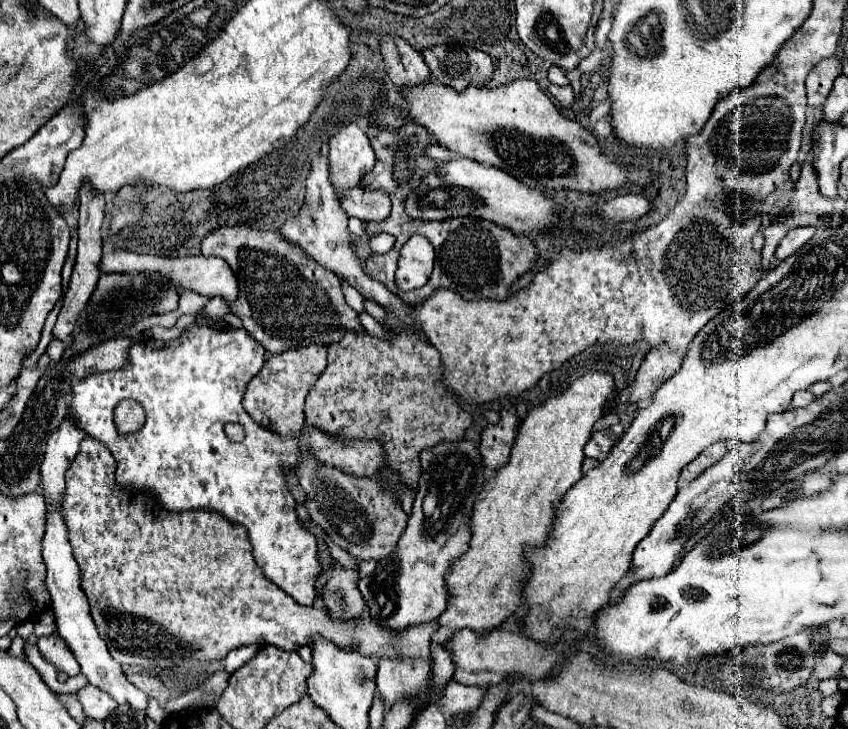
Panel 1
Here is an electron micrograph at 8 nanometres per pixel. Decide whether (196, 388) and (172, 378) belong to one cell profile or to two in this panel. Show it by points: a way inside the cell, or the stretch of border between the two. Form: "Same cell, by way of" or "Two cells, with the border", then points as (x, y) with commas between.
Same cell, by way of (181, 371)

